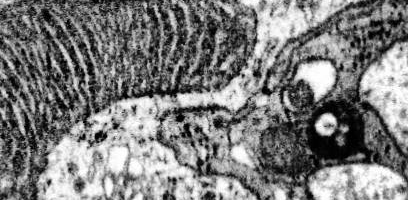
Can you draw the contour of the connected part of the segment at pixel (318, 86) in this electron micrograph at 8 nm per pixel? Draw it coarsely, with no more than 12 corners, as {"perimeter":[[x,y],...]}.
{"perimeter":[[330,59],[300,61],[282,91],[284,107],[302,113],[331,93]]}

